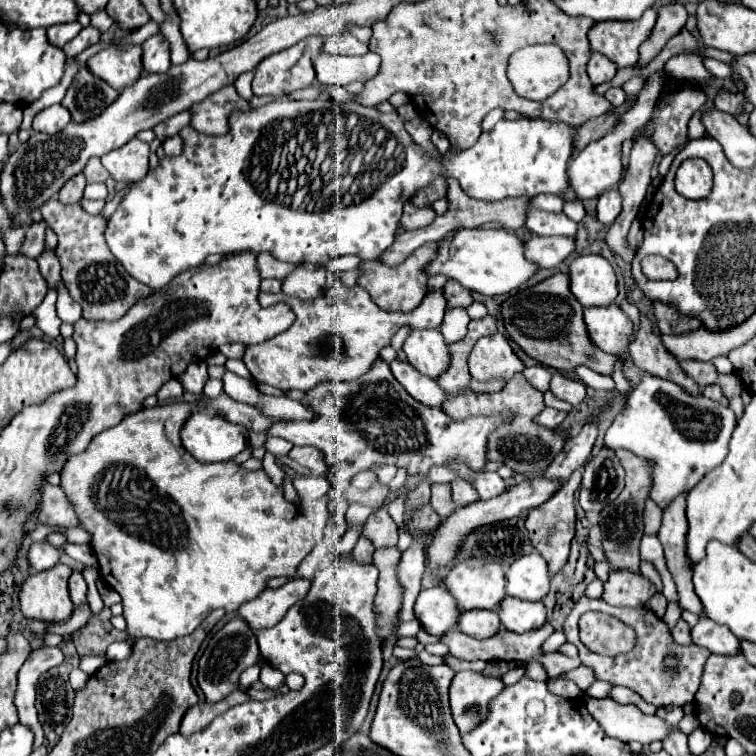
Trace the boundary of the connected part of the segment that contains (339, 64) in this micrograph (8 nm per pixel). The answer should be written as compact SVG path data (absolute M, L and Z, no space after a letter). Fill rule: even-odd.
M324 51L314 61L316 79L322 85L348 85L352 81L366 83L380 69L380 57L376 53L366 53L360 57L340 57L324 55Z

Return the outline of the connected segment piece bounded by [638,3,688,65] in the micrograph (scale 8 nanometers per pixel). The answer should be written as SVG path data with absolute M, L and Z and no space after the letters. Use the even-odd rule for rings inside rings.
M668 3L658 9L658 21L650 37L640 45L640 65L646 65L666 43L686 25L688 13L682 3Z

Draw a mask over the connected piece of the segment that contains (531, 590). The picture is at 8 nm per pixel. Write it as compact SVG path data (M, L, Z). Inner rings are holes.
M538 553L522 555L506 571L506 595L540 601L550 589L550 573L546 561Z

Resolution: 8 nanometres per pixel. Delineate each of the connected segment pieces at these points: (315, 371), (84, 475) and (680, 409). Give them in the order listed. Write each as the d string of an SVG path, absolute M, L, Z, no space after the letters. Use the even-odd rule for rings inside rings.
M342 283L328 287L324 295L320 295L316 299L308 299L308 301L292 299L286 293L276 293L276 295L274 293L260 293L258 300L262 307L270 306L273 303L288 303L292 307L292 311L296 313L296 321L292 323L292 327L288 331L284 331L280 335L268 339L264 343L258 343L258 345L248 345L242 361L246 363L248 371L252 373L252 377L256 381L274 385L278 389L300 389L300 391L308 391L310 387L314 387L316 383L322 383L322 381L352 381L352 379L358 379L360 375L364 375L372 367L372 363L378 359L380 349L390 343L392 335L400 327L408 325L412 329L436 329L436 327L440 327L444 311L446 311L446 299L444 299L442 289L430 291L422 299L422 303L410 313L388 313L388 311L380 309L370 299L368 291L362 289L360 285L346 287Z
M166 403L162 407L152 407L152 409L144 407L132 415L126 415L116 427L110 427L110 429L102 431L100 435L96 435L96 439L92 439L92 443L88 445L88 451L82 451L80 455L72 455L72 459L68 459L68 463L64 463L64 467L60 471L60 487L64 489L68 503L76 511L80 527L92 535L90 547L94 549L94 553L100 561L100 579L122 597L124 619L128 623L126 633L136 639L152 637L158 641L172 641L176 637L190 635L214 609L222 607L228 613L238 611L238 607L242 603L256 599L260 595L260 591L266 589L266 581L270 577L290 577L292 579L296 575L296 567L310 553L310 547L312 547L310 533L300 531L300 527L296 527L296 519L298 519L296 505L284 499L284 489L274 485L272 479L264 471L248 471L236 463L214 463L214 465L196 463L196 459L192 459L192 455L188 455L188 451L184 451L184 447L180 443L180 429L182 429L182 423L186 421L186 417L190 415L190 411L192 411L190 403ZM98 481L104 483L104 489L96 487Z
M644 375L630 393L622 413L608 427L606 445L612 449L628 449L636 457L652 463L650 499L664 509L676 495L688 493L710 469L720 465L728 455L734 427L736 415L730 407L722 407L704 395L688 395L688 391L672 381Z

